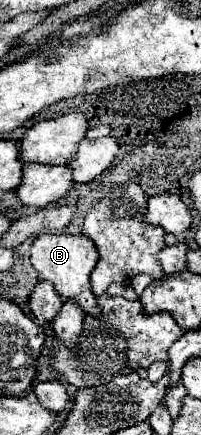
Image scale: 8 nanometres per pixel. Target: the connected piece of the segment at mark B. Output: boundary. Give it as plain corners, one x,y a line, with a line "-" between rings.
41,234
31,244
31,264
37,270
39,280
49,280
55,286
55,292
61,296
61,300
75,300
87,316
101,314
101,310
97,310
97,300
91,292
89,282
89,274
95,268
97,260
99,254
95,250
95,244
83,234

